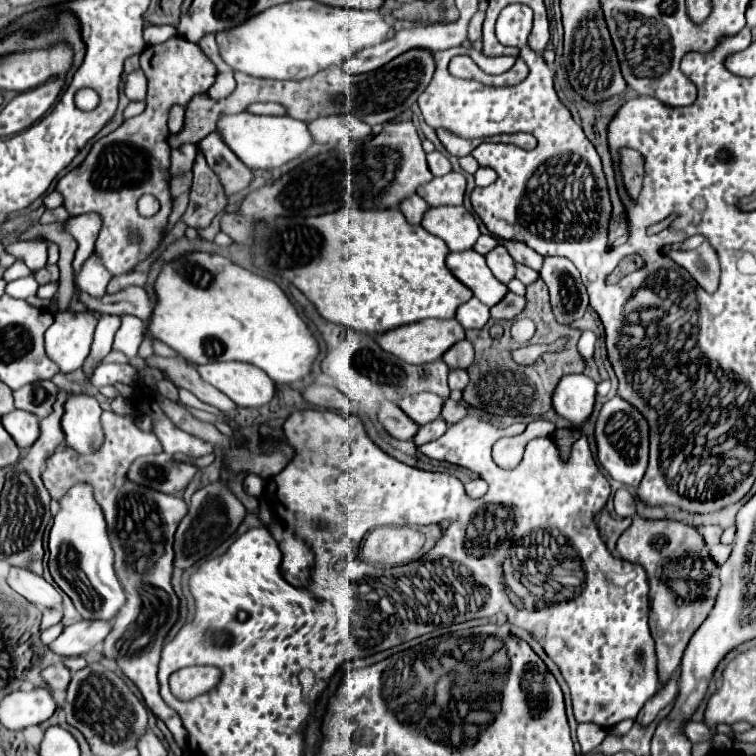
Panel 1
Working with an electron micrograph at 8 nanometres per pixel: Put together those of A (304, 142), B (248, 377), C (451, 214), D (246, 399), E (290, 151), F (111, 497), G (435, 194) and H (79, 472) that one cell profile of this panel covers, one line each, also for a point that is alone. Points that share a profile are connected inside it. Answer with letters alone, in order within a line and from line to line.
A E
B D
C
F H
G

